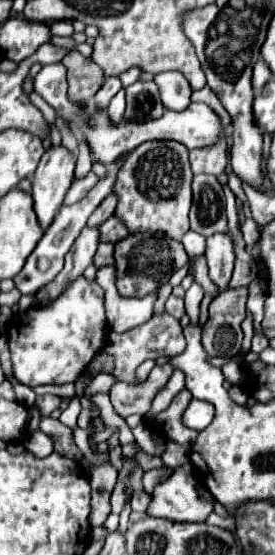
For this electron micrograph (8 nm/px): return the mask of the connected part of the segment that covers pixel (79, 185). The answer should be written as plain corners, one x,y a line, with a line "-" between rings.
88,172
84,178
76,178
76,180
72,182
66,198
64,198
64,204
68,206
68,204
74,204
74,202
82,200
82,198
90,192
90,188
96,184
96,180
98,180
98,176
96,176
94,172

